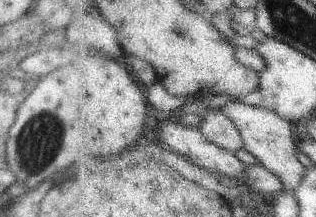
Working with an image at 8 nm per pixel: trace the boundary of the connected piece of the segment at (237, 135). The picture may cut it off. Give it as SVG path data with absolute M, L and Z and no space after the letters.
M215 112L206 117L200 124L205 135L213 142L233 153L245 148L244 137L233 118L225 112Z

